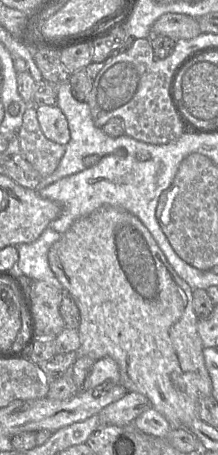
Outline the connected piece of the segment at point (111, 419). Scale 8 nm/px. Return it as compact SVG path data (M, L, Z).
M128 392L120 400L108 405L98 414L104 426L123 427L134 423L134 420L151 406L143 394Z

